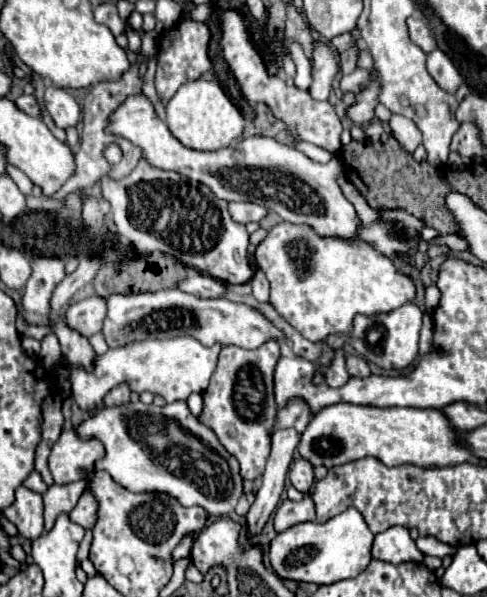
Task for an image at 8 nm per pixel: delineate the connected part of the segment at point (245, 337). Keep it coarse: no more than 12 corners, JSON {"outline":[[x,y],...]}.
{"outline":[[179,288],[111,294],[109,348],[193,336],[255,350],[283,342],[259,310]]}

